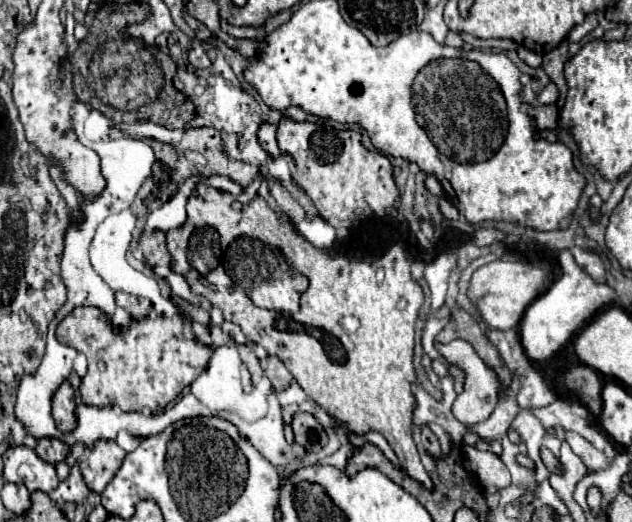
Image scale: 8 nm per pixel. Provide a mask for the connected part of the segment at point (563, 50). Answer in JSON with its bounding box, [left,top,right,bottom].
[542,41,568,107]

